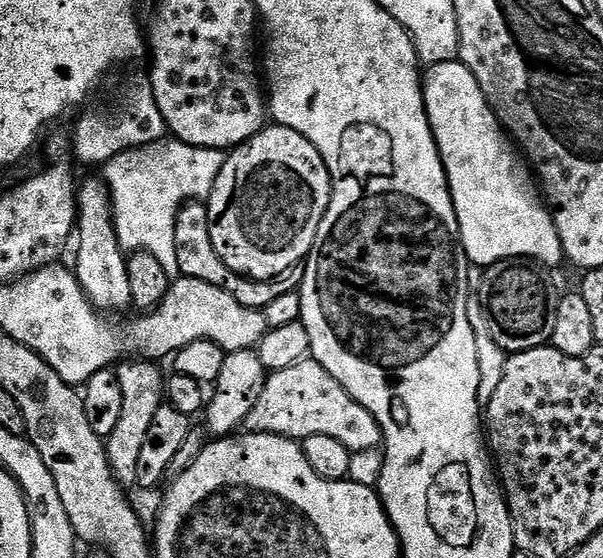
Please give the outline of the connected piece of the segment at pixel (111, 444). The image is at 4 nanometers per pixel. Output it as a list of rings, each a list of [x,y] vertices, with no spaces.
[[[125,361],[116,368],[119,386],[123,388],[123,413],[119,417],[119,425],[115,425],[115,433],[111,433],[108,437],[105,452],[109,455],[113,476],[122,485],[136,484],[139,452],[143,450],[143,441],[147,441],[151,421],[155,418],[155,413],[159,413],[166,398],[166,376],[161,375],[157,367],[160,366],[153,361]]]

